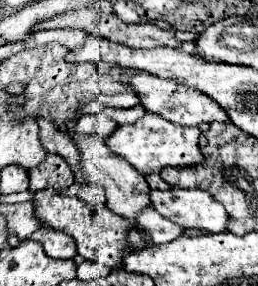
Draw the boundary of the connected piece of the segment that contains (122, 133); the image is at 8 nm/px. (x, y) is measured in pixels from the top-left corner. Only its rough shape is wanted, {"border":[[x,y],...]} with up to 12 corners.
{"border":[[148,113],[106,145],[142,175],[204,161],[200,129]]}

